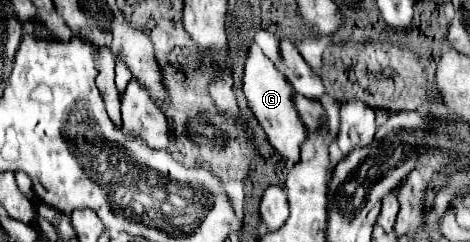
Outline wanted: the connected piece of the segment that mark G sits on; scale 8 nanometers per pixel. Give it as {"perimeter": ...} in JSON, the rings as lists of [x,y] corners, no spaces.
{"perimeter":[[[256,42],[248,44],[248,58],[244,62],[244,78],[242,78],[242,90],[248,100],[248,108],[252,110],[254,118],[264,128],[270,144],[276,148],[276,152],[284,158],[290,158],[292,162],[298,162],[300,158],[300,144],[306,140],[308,130],[298,118],[298,112],[292,102],[292,88],[286,82],[286,78],[276,70],[274,62],[258,48]]]}

